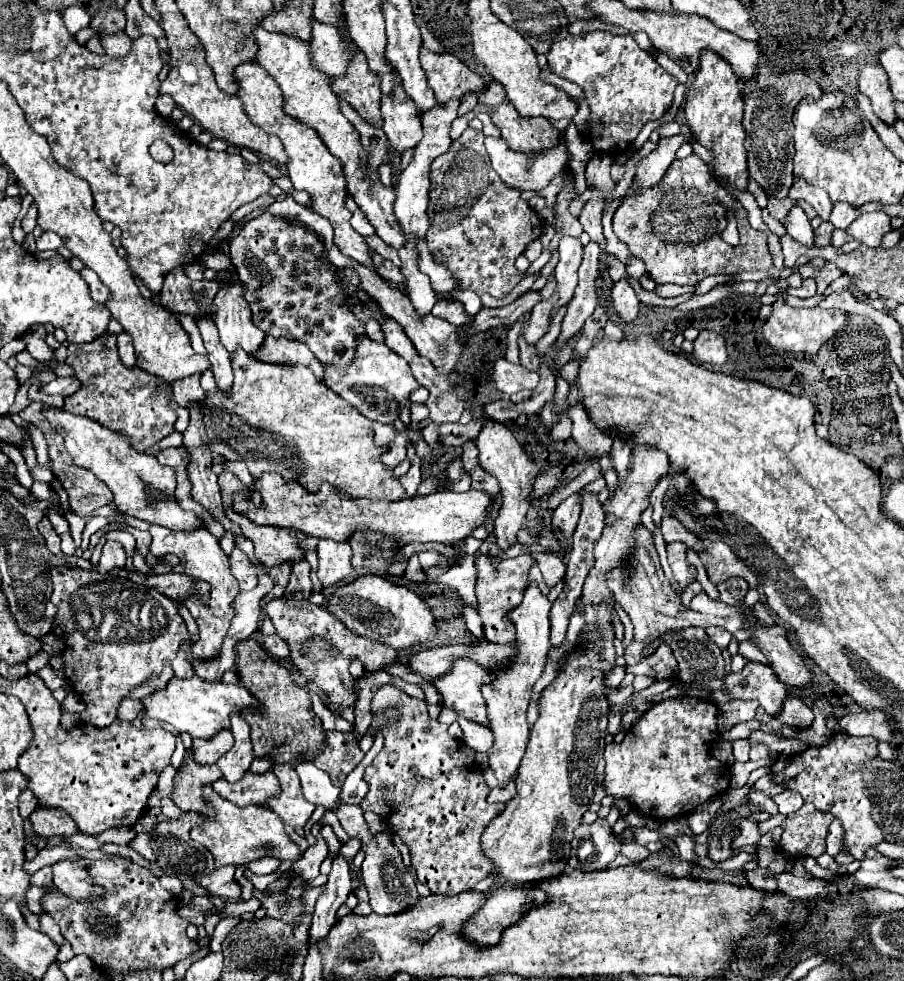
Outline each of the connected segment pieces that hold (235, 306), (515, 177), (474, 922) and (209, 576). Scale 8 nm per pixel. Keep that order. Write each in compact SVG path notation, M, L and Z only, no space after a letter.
M236 281L222 287L214 303L218 305L214 323L220 331L220 341L230 357L236 349L244 349L248 355L254 355L260 349L266 333L252 323L252 313L244 301L244 285Z
M486 137L484 143L486 143L486 149L488 149L490 161L492 161L492 169L502 177L504 183L508 183L510 187L516 187L520 191L524 191L524 189L528 189L528 191L540 191L540 189L544 189L554 175L560 175L564 171L564 165L566 165L566 143L564 143L564 139L554 149L542 151L536 157L532 157L530 153L510 151L504 139Z
M604 605L598 609L598 623L586 625L594 637L588 647L578 647L576 651L566 655L566 665L558 679L548 685L540 699L540 717L532 727L530 741L526 753L522 757L522 765L516 777L516 797L506 803L506 809L484 829L482 833L482 849L484 855L494 863L494 873L498 875L496 885L490 887L488 899L480 911L472 915L462 927L462 935L468 937L468 943L478 947L492 947L500 943L502 931L508 925L514 925L518 917L526 915L532 907L542 905L548 897L542 889L532 887L546 879L558 877L564 873L568 857L570 857L570 843L574 839L574 829L582 823L582 815L588 811L590 803L600 803L604 793L604 737L606 737L606 723L608 723L608 699L604 697L604 675L614 669L614 631L610 625L610 613Z
M152 525L150 527L150 533L152 533L152 545L150 545L150 553L154 557L158 555L164 555L164 553L174 553L182 563L184 563L184 573L186 575L192 575L192 577L200 577L204 581L210 583L210 605L204 605L202 601L198 599L186 599L186 607L188 611L192 613L192 617L196 619L198 627L200 627L200 639L198 643L194 643L192 647L192 653L196 659L212 659L218 655L218 649L222 647L222 641L230 629L230 621L234 617L234 609L232 609L232 603L238 595L238 585L236 585L236 579L230 575L230 563L228 563L228 555L222 551L222 547L218 545L216 537L200 527L192 533L180 533L180 531L170 531L166 527L158 527L158 525Z

